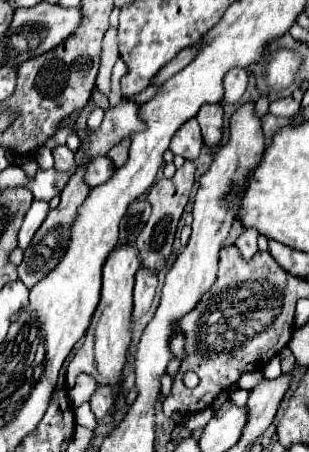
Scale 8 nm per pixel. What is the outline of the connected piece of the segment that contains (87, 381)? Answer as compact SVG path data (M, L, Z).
M79 373L75 387L69 391L69 397L71 397L73 405L79 407L81 403L89 401L89 397L95 393L95 389L97 389L97 381L87 373Z

